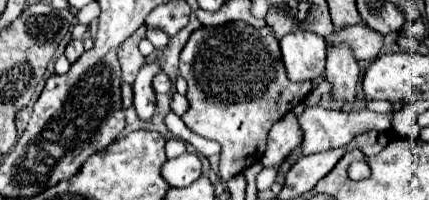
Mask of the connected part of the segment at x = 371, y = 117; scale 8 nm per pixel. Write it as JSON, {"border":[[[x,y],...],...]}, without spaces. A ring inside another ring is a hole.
{"border":[[[391,101],[393,111],[391,113],[375,113],[369,109],[359,109],[359,111],[333,111],[333,109],[323,109],[323,107],[307,107],[301,115],[299,115],[299,125],[303,129],[303,155],[311,155],[311,153],[321,153],[327,149],[335,149],[335,147],[343,147],[347,145],[353,137],[367,133],[367,131],[389,131],[391,129],[391,121],[393,121],[393,113],[403,111],[407,103],[397,103]]]}

